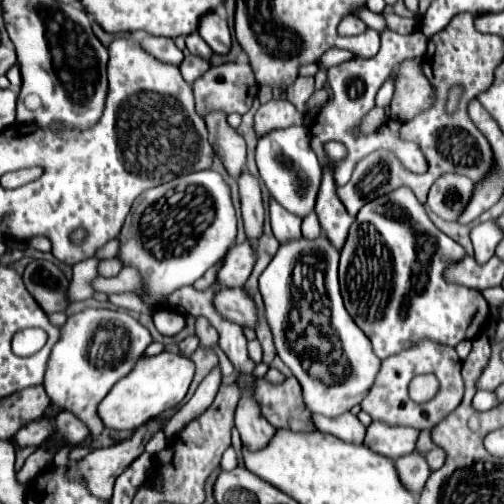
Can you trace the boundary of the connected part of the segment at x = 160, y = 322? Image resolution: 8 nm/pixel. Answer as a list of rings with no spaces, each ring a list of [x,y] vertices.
[[[159,309],[155,315],[153,315],[153,321],[155,321],[155,327],[161,335],[177,335],[179,331],[185,329],[185,317],[173,309]]]

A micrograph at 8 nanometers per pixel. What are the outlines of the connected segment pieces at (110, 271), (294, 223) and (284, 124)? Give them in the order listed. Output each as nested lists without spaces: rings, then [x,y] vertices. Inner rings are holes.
[[[117,257],[105,259],[99,263],[99,273],[103,277],[115,277],[121,271],[121,261]]]
[[[273,197],[269,199],[269,217],[271,217],[271,229],[279,243],[285,243],[301,235],[301,219],[291,211],[283,209]]]
[[[271,99],[269,103],[261,105],[259,111],[255,113],[255,131],[261,137],[261,133],[267,133],[269,129],[287,128],[299,121],[301,117],[293,103]]]

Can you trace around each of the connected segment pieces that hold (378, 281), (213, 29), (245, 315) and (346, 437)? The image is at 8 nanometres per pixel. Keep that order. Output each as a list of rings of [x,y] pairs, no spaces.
[[[405,187],[385,197],[377,197],[361,207],[349,229],[345,247],[341,249],[339,283],[349,315],[369,337],[373,343],[373,353],[379,359],[399,353],[405,345],[417,341],[417,337],[431,337],[455,347],[463,339],[475,339],[485,329],[485,321],[489,321],[491,311],[481,289],[457,285],[445,279],[445,269],[459,263],[465,255],[467,251],[459,243],[431,223],[423,205]]]
[[[209,13],[197,33],[217,55],[227,55],[231,51],[231,31],[221,13]]]
[[[225,287],[221,293],[217,293],[215,305],[231,321],[237,321],[243,327],[257,329],[257,325],[259,325],[259,309],[257,309],[253,297],[243,287],[237,287],[237,289]]]
[[[343,413],[341,417],[335,417],[335,419],[313,415],[313,423],[317,425],[319,431],[335,435],[347,443],[363,443],[365,427],[353,413]]]

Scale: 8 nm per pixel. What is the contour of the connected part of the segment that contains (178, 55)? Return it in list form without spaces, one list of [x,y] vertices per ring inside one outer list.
[[[147,35],[141,39],[141,47],[151,53],[153,57],[165,61],[165,63],[171,63],[171,65],[179,65],[183,61],[183,53],[177,49],[175,41],[173,39],[167,39],[167,37],[153,37],[153,35]]]

